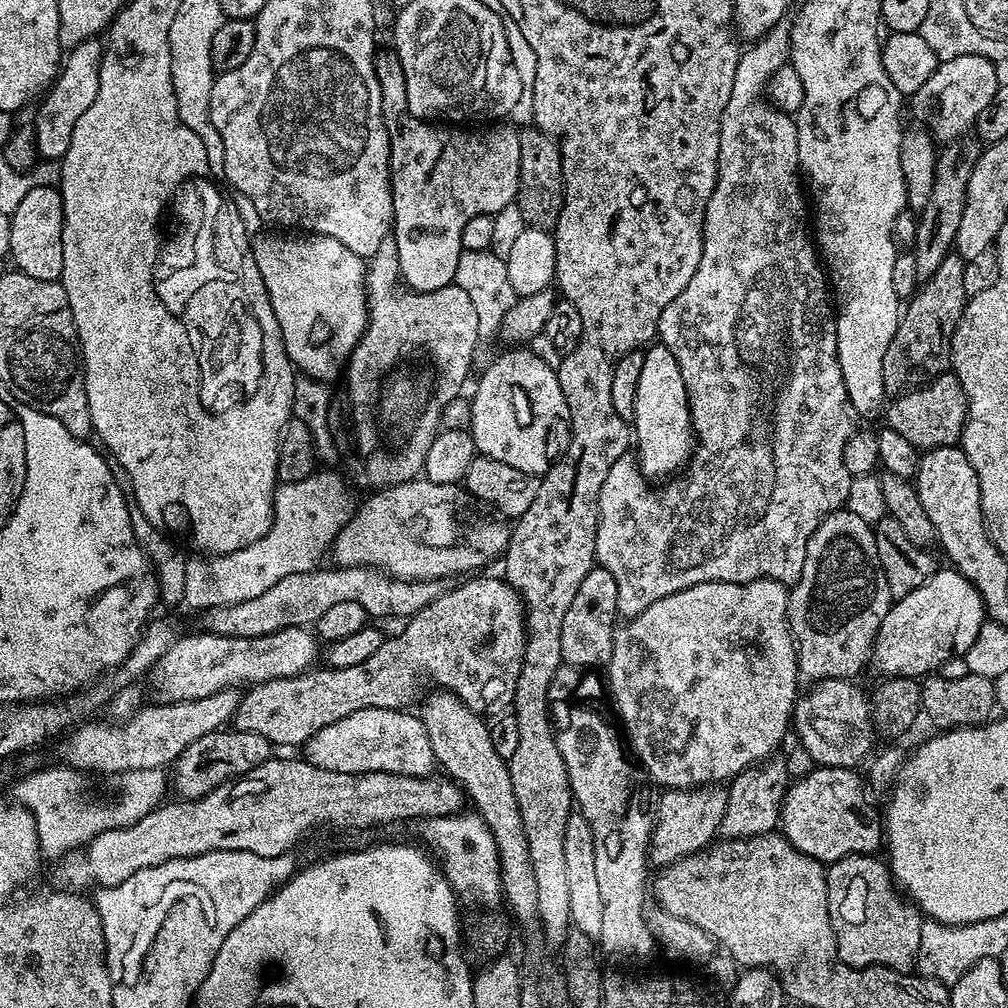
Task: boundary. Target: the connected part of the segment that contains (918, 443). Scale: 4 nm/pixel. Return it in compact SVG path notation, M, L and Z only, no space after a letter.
M949 370L935 376L928 384L921 384L913 388L911 392L904 392L901 396L895 397L886 408L887 427L893 428L906 442L910 442L917 450L930 448L951 448L961 443L964 434L964 423L968 421L968 399L962 390L962 382L956 373Z

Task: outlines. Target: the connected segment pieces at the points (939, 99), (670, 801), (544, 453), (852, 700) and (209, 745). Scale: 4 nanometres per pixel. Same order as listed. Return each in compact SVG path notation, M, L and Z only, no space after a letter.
M966 54L962 58L950 58L937 63L934 74L926 78L926 86L916 91L915 99L932 100L932 128L930 132L937 141L956 140L973 131L978 114L990 106L1002 83L996 73L997 65L984 56Z
M724 786L670 788L663 795L656 805L656 822L652 825L652 842L648 846L649 861L659 866L667 866L684 856L692 856L717 839L722 814L726 814L728 789Z
M535 351L502 353L501 356L481 374L480 381L476 384L476 389L470 393L470 399L472 402L472 423L470 425L470 431L472 433L472 441L479 455L498 458L498 462L506 462L506 466L514 466L514 470L522 470L526 474L539 478L543 476L544 473L548 472L552 463L568 449L568 440L572 436L572 423L570 422L570 410L566 406L566 398L562 394L562 386L556 377L556 369L551 368Z
M818 680L792 709L794 732L800 735L808 756L826 768L859 769L873 755L874 721L869 697L852 680Z
M235 730L211 732L198 738L198 742L186 746L171 769L170 784L174 792L176 788L180 800L197 800L230 780L238 780L241 776L250 774L250 770L262 766L273 759L273 756L274 746L269 740L262 738L262 734Z

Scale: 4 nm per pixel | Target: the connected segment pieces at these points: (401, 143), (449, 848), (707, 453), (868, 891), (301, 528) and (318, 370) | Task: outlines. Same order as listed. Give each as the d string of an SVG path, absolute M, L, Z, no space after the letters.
M381 47L377 51L374 70L382 90L382 114L390 142L391 233L397 238L400 275L411 291L442 290L456 278L462 226L470 218L501 212L516 199L520 133L515 127L500 128L504 126L463 132L460 126L445 126L411 116L406 102L406 78L395 47Z
M460 812L454 816L434 816L422 820L410 819L403 821L403 828L420 836L434 846L441 858L441 868L444 876L450 882L457 895L468 901L493 909L501 905L503 892L501 890L501 862L498 858L494 836L479 816L479 813Z
M787 23L776 24L766 35L741 51L738 70L734 70L734 90L730 90L730 102L726 102L726 110L720 123L718 174L714 194L710 194L710 202L704 215L702 258L698 262L698 270L694 270L694 278L690 278L686 285L686 290L682 290L682 294L678 294L678 298L674 298L674 302L670 302L670 306L662 310L658 340L666 345L670 354L674 354L674 362L678 362L678 370L682 370L682 382L686 386L688 409L692 415L692 431L696 439L686 471L661 483L664 485L659 492L648 485L651 483L640 471L637 457L625 454L618 458L618 462L614 462L614 466L610 466L610 474L606 474L606 482L602 482L602 490L598 494L596 564L614 576L615 585L618 586L617 613L624 618L642 614L642 610L658 602L658 598L678 594L678 590L686 590L690 586L698 586L711 580L735 584L745 584L751 580L777 580L789 586L796 584L802 574L802 566L806 562L806 546L814 530L818 530L820 521L826 519L831 512L841 511L848 503L853 477L843 465L843 451L847 440L858 428L858 417L854 406L850 406L846 382L842 382L842 366L838 366L836 317L833 305L832 308L828 305L830 280L822 267L817 245L809 239L809 229L808 232L804 229L806 196L802 191L801 177L798 175L800 163L796 121L789 113L780 111L766 99L768 81L780 67L789 63L789 31Z
M875 855L847 856L831 861L828 873L828 909L834 926L836 949L844 964L852 968L893 968L911 973L916 968L918 942L922 938L922 913L911 900L902 895L892 879L892 870Z
M313 471L311 476L302 478L302 482L290 482L277 487L276 494L272 497L272 525L261 540L225 556L188 560L186 582L189 586L194 585L194 596L196 592L197 598L200 599L201 609L237 604L246 602L250 598L258 598L258 594L270 590L274 582L282 582L282 578L290 578L290 574L311 572L321 563L319 560L331 549L336 535L346 526L346 522L350 522L354 503L352 504L352 496L348 493L348 488L338 473L320 471Z
M317 232L264 235L257 235L251 241L252 253L269 292L270 306L278 318L286 354L303 375L314 380L332 382L335 376L337 379L343 373L354 346L362 338L364 327L368 325L368 293L364 291L365 257L354 254L350 246L342 246L338 238Z

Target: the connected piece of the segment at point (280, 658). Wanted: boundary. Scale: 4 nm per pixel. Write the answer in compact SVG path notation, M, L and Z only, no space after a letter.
M287 628L254 638L216 636L205 631L199 635L181 635L176 644L158 658L154 667L157 701L197 700L218 690L261 684L267 680L285 680L287 676L299 676L309 671L317 663L318 640L308 628Z

